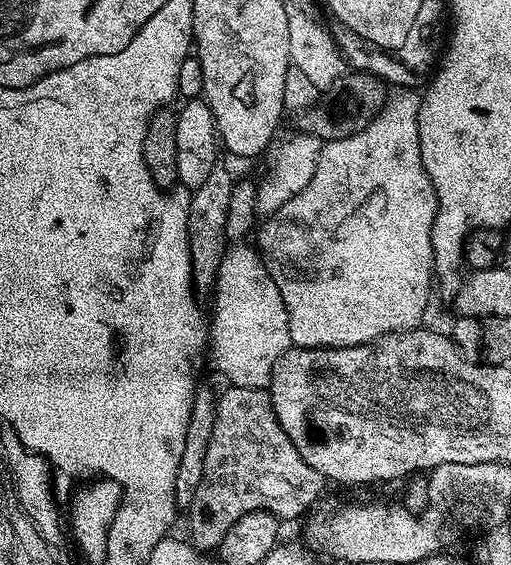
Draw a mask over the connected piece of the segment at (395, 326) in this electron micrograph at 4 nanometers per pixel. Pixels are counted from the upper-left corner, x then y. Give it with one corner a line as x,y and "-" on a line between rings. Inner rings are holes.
403,89
395,94
388,98
375,120
365,125
363,131
353,133
341,140
324,142
312,180
288,203
281,205
279,211
264,222
267,223
264,227
262,224
258,228
257,251
262,256
264,266
267,267
268,276
273,277
273,281
281,291
285,307
288,309
291,341
296,347
356,347
362,343
372,344
393,331
410,331
422,324
419,322
422,321
423,314
427,311
427,302
431,299
431,275
433,276
435,265
431,232
434,231
435,214
439,202
433,185
429,181
429,173
425,173
425,165
421,161
421,141
417,133
420,92

